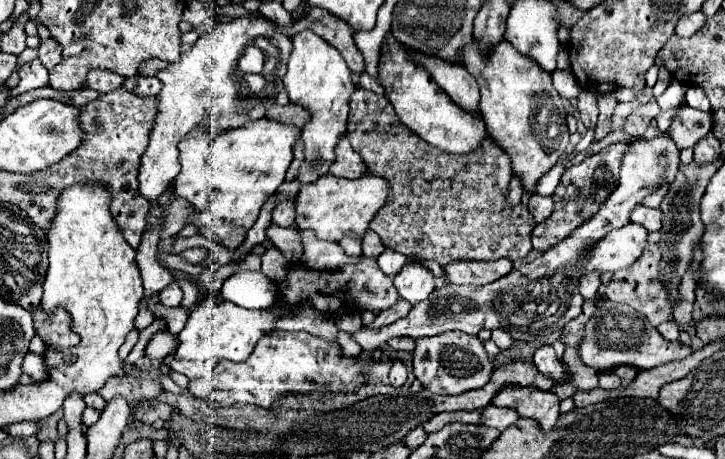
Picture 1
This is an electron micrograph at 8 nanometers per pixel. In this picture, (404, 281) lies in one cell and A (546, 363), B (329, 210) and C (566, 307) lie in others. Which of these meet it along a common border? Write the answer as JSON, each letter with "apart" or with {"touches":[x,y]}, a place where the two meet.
{"A":"apart","B":"apart","C":{"touches":[425,299]}}

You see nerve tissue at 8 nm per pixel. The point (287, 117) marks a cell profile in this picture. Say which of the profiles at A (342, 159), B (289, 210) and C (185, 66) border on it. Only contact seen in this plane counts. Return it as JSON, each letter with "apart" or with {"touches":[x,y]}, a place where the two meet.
{"A":"apart","B":"apart","C":{"touches":[269,108]}}

